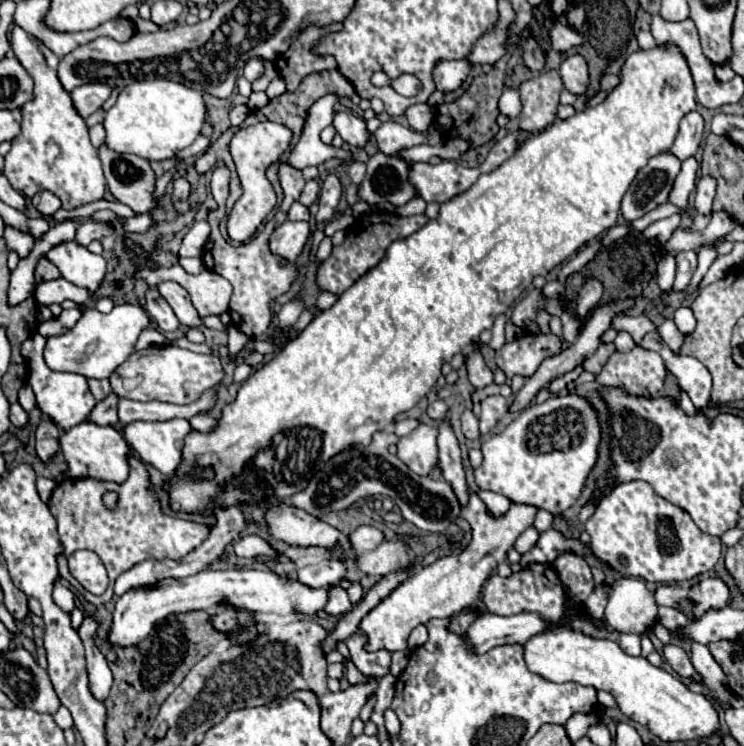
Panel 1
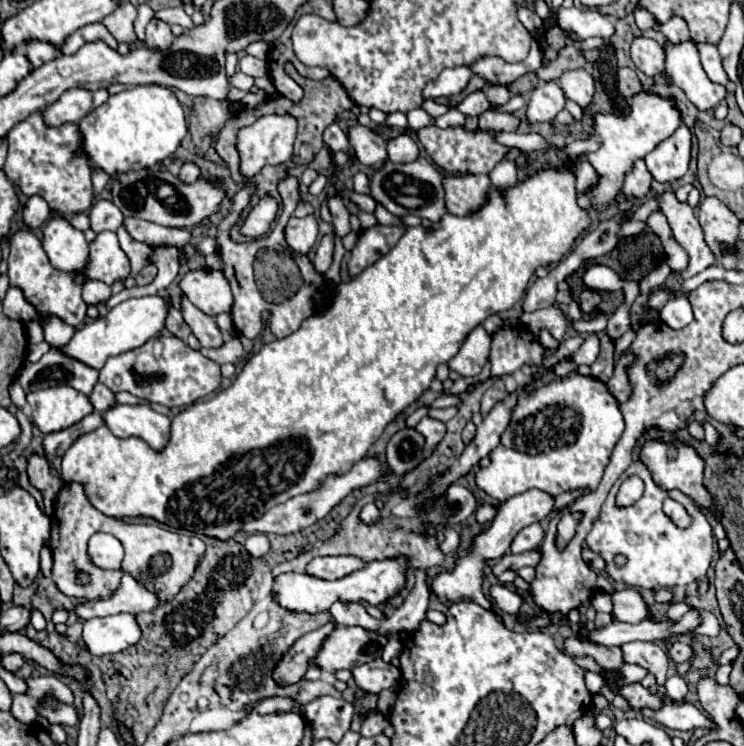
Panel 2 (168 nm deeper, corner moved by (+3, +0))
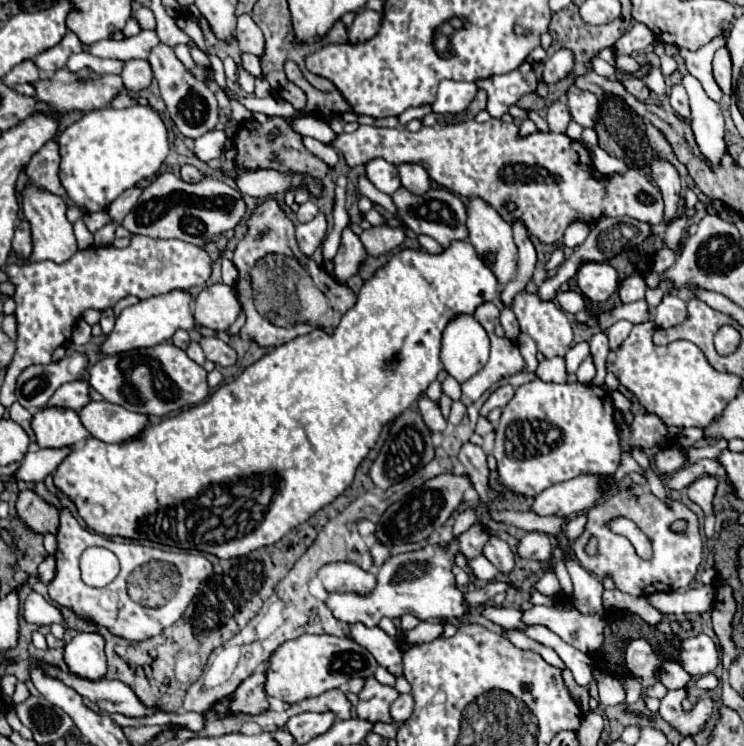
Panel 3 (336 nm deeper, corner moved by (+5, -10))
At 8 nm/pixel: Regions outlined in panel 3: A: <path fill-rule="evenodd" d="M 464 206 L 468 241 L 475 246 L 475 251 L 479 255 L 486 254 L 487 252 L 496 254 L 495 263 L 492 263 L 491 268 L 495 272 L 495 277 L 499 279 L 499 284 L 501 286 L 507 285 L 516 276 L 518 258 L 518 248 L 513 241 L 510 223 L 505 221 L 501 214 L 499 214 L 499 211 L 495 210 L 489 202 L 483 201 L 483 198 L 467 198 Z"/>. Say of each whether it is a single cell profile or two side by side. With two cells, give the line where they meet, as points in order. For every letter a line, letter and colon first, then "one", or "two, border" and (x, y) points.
A: one

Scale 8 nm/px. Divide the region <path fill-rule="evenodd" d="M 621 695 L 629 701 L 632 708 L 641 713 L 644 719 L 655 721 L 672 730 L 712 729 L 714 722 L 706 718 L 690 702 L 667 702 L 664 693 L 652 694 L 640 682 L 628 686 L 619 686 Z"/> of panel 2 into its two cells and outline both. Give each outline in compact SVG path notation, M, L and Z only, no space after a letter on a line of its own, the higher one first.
M640 682L619 687L621 695L629 701L629 704L631 704L635 711L646 707L656 709L667 702L664 693L658 691L658 693L652 694Z
M677 701L674 703L665 702L659 708L640 708L638 711L644 716L644 719L655 721L655 724L661 724L672 730L695 730L712 729L714 722L706 718L697 707L690 702Z

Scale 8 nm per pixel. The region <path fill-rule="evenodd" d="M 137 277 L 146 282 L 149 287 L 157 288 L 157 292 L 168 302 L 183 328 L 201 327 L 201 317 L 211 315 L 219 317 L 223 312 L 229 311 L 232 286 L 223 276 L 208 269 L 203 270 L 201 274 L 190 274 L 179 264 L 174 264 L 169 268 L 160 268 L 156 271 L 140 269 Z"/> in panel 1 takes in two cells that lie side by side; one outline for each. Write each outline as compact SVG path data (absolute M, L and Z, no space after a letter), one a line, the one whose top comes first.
M174 264L169 268L160 268L156 271L140 269L138 279L146 282L149 287L156 287L161 281L175 281L184 287L200 317L211 315L220 316L229 311L232 286L220 274L203 270L201 274L190 274Z
M161 281L155 287L162 298L168 302L170 308L183 328L201 327L201 317L193 308L188 291L175 281Z

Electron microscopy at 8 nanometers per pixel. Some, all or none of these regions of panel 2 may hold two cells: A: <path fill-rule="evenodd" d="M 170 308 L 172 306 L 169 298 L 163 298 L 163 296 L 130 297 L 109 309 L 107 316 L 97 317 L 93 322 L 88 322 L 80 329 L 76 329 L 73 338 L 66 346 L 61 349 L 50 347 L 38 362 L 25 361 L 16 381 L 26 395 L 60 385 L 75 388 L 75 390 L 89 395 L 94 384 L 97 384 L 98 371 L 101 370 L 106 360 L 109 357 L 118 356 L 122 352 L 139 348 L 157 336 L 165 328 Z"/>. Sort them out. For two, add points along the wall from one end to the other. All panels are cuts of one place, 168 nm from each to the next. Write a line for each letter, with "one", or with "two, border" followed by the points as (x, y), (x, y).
A: two, border (60, 350), (79, 360), (98, 370)

